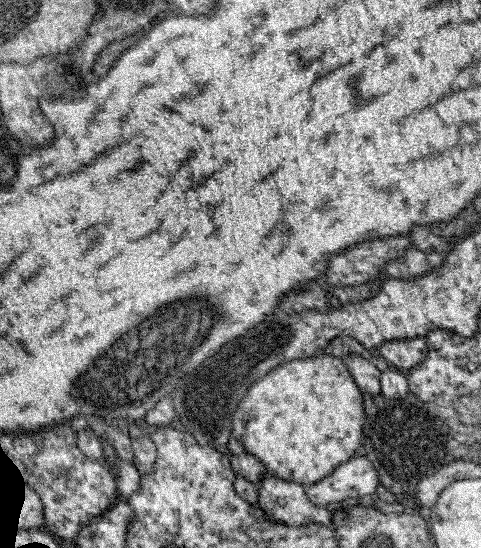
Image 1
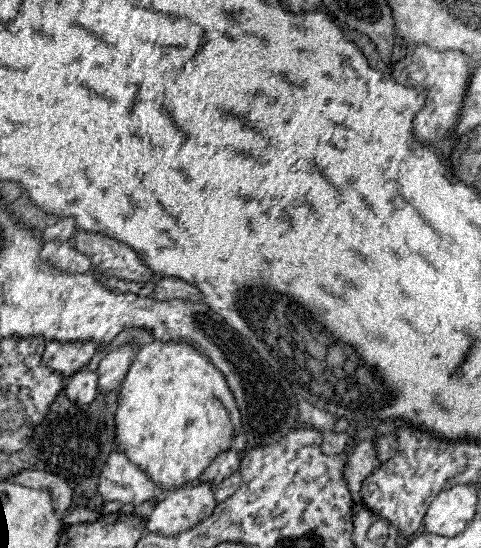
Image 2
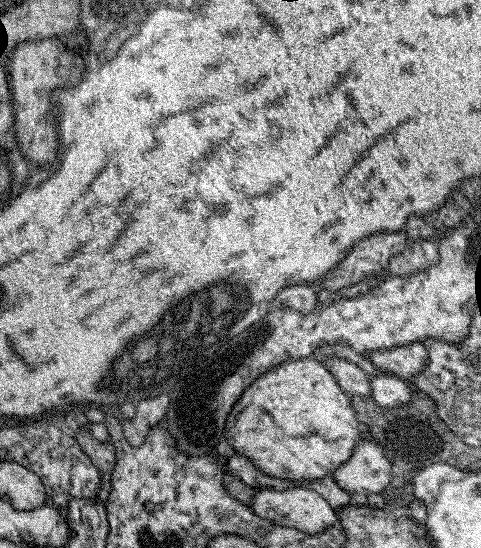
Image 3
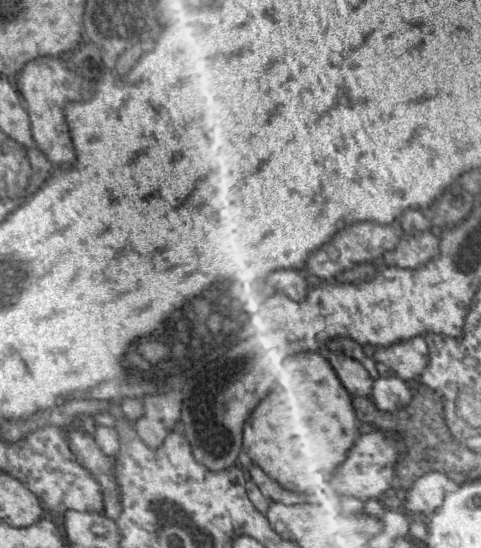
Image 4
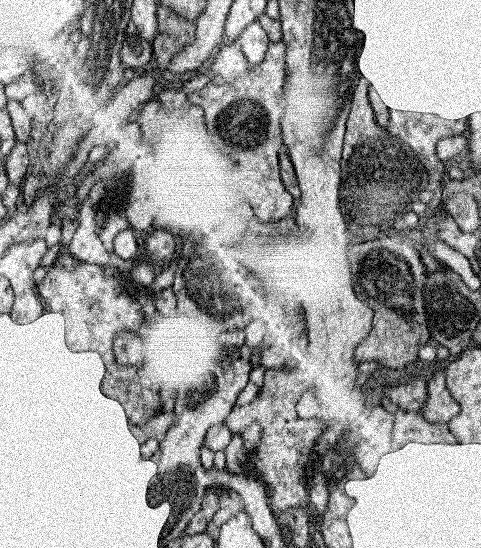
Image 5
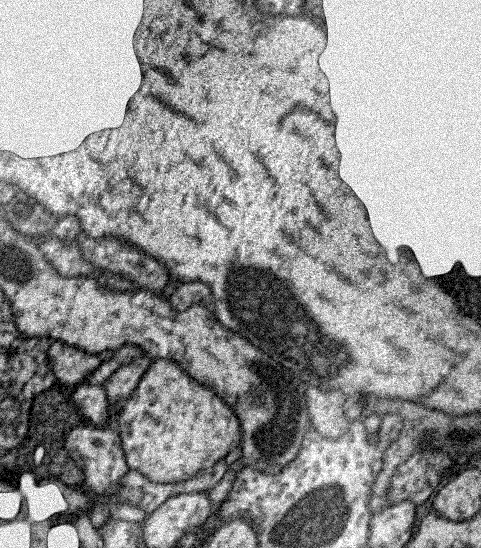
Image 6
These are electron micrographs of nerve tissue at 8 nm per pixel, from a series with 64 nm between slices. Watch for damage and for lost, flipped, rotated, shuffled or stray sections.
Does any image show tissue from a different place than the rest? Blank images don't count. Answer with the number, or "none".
5

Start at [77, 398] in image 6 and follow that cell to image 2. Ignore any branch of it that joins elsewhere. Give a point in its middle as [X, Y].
[82, 388]

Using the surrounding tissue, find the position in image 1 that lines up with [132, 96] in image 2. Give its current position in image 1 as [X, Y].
[361, 90]

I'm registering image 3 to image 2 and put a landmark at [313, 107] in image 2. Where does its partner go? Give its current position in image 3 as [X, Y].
[167, 110]

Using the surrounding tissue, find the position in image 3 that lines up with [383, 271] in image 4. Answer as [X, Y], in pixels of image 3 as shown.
[388, 280]

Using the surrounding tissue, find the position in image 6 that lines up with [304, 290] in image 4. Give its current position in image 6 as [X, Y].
[170, 302]

